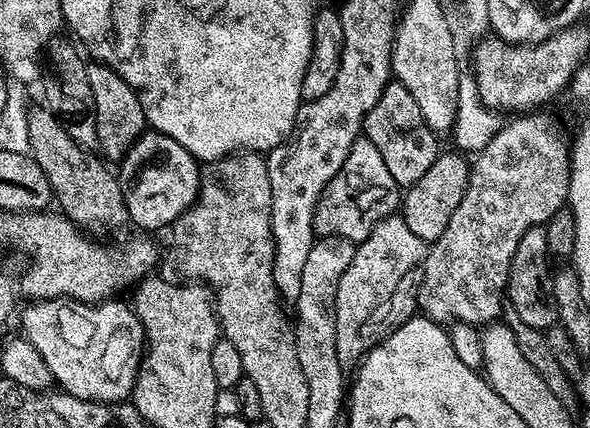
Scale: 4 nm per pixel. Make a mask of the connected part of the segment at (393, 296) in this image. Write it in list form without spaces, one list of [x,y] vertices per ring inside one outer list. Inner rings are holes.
[[[400,216],[383,218],[372,229],[370,236],[366,236],[366,240],[357,245],[354,260],[350,260],[346,272],[342,272],[342,280],[338,280],[338,296],[334,296],[334,340],[338,344],[338,360],[344,372],[359,367],[363,358],[379,342],[389,338],[397,328],[406,324],[417,313],[425,253],[426,243],[418,240],[414,232],[410,232]]]

